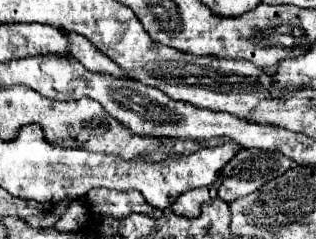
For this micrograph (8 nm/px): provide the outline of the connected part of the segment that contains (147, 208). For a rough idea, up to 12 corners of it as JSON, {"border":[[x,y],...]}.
{"border":[[93,188],[85,202],[93,214],[125,220],[139,212],[159,218],[161,210],[139,192]]}

